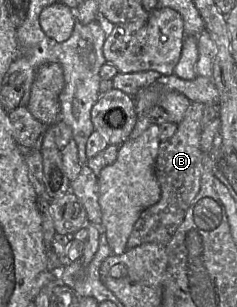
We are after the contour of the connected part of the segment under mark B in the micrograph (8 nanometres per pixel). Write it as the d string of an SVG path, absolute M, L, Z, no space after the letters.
M191 102L184 118L177 124L175 134L159 144L155 163L155 175L160 187L160 198L145 209L128 237L127 249L145 243L166 246L183 222L186 212L200 189L203 152L200 149L203 103Z

